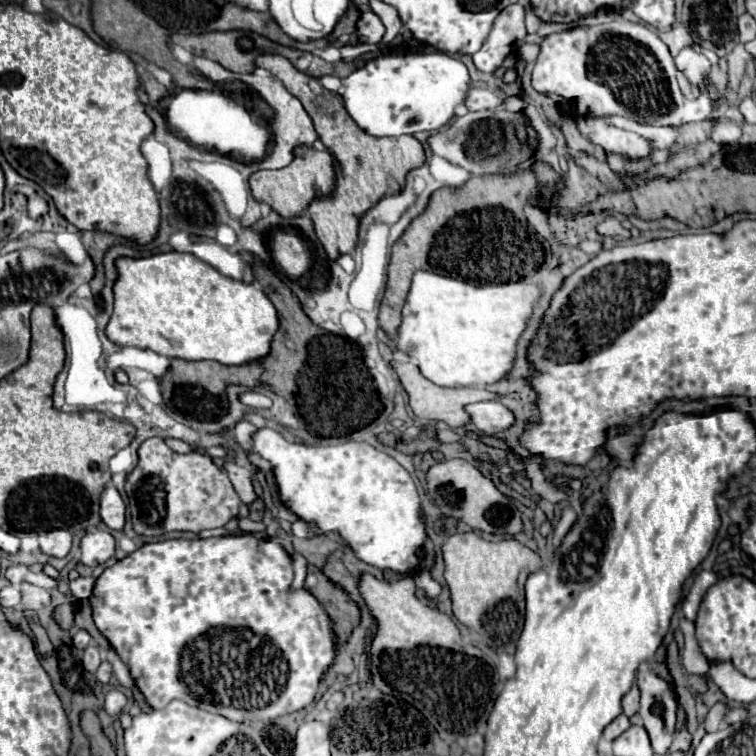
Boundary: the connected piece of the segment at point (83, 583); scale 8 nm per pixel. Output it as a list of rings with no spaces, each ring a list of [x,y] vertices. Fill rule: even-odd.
[[[78,577],[74,581],[68,581],[70,591],[74,597],[78,599],[88,599],[92,595],[92,587],[94,587],[94,577]]]

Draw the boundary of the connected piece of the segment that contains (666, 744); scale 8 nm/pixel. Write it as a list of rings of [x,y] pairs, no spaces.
[[[638,673],[640,685],[640,717],[650,735],[652,749],[658,755],[666,755],[676,731],[676,695],[666,681],[654,673]]]

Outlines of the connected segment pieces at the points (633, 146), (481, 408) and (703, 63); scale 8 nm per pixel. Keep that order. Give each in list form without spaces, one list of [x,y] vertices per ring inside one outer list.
[[[586,117],[578,121],[578,129],[584,137],[588,137],[592,143],[600,145],[606,153],[618,153],[626,157],[646,157],[654,151],[652,141],[644,139],[642,135],[636,135],[632,131],[622,131],[612,125],[608,125],[604,119]]]
[[[482,401],[482,403],[472,403],[466,407],[466,411],[472,417],[472,423],[484,431],[486,435],[496,435],[500,431],[506,431],[514,425],[516,417],[514,413],[502,405],[500,401]]]
[[[684,47],[680,53],[678,53],[678,69],[686,75],[686,79],[692,83],[692,85],[700,85],[708,73],[710,73],[710,61],[694,51],[692,47]]]

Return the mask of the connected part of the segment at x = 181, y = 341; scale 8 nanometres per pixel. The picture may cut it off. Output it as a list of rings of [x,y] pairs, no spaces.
[[[170,251],[170,253],[162,253],[162,255],[152,255],[152,257],[144,257],[144,259],[120,259],[118,261],[118,281],[114,285],[114,315],[106,327],[106,335],[112,343],[120,345],[120,347],[138,347],[138,349],[152,349],[158,355],[166,355],[170,359],[184,359],[184,361],[218,361],[222,365],[248,365],[254,361],[262,361],[270,355],[270,347],[272,347],[272,339],[274,333],[278,333],[278,311],[274,309],[272,301],[264,295],[264,291],[260,287],[242,283],[242,281],[234,281],[224,277],[222,273],[218,273],[214,267],[210,267],[208,263],[200,261],[198,257],[194,257],[192,253],[178,253],[178,251]]]

